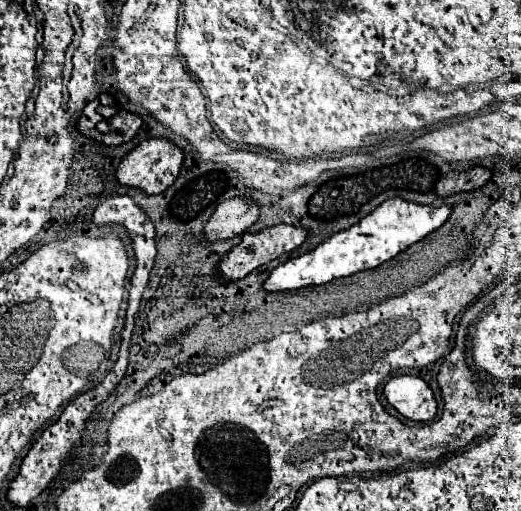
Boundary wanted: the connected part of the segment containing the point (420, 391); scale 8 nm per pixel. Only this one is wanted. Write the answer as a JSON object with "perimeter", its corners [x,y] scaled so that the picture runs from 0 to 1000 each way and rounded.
{"perimeter":[[[756,736],[737,755],[737,775],[775,818],[825,826],[837,814],[837,783],[825,755],[802,736]]]}

